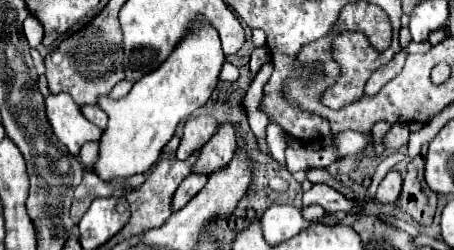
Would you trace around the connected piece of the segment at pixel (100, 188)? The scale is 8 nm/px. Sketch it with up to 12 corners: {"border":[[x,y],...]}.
{"border":[[90,168],[74,190],[70,216],[82,218],[94,198],[138,186],[147,174],[104,182]]}

